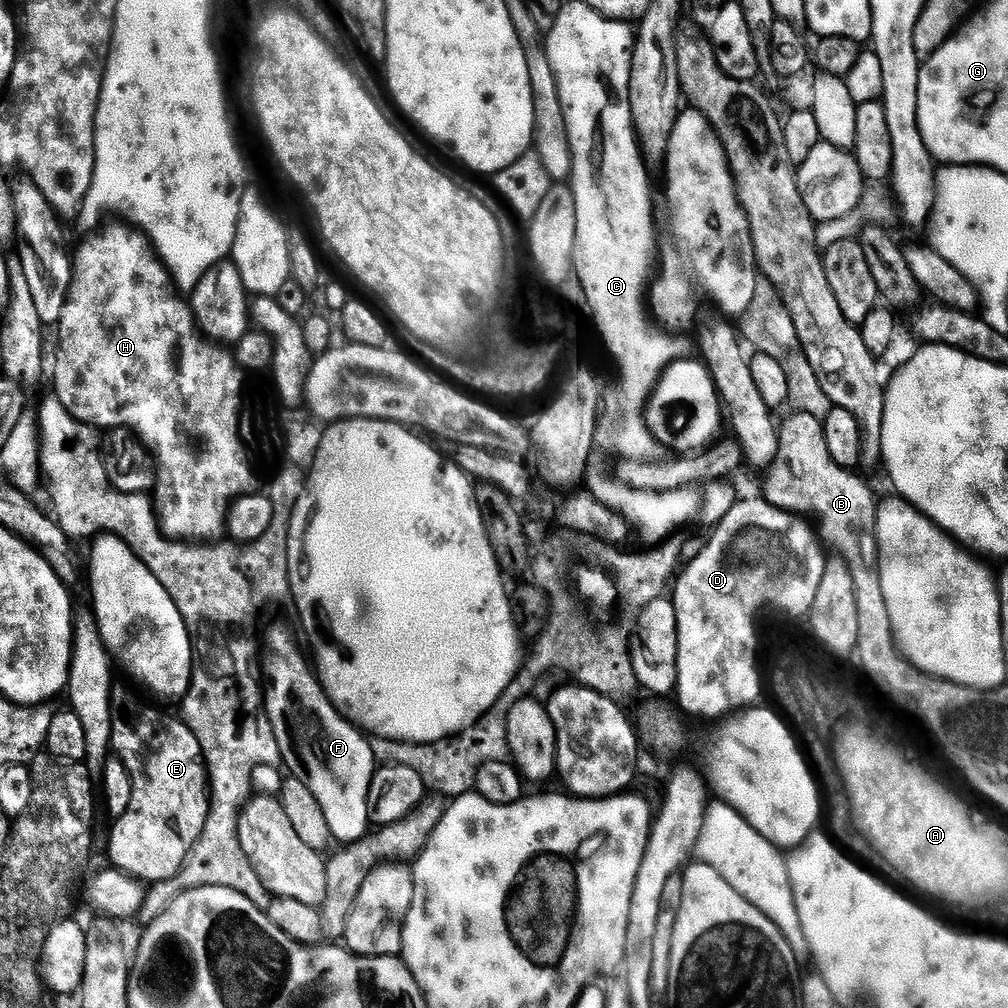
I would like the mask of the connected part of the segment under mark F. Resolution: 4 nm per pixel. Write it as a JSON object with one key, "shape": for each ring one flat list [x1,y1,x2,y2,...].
{"shape":[[280,632,272,640,272,653,266,660,266,691,264,693,264,709,268,712,270,726,274,730,274,738,278,738,280,747,278,756,289,768,295,779,303,780,304,787,318,802,326,820,326,832,341,845,347,846,361,840,370,831,368,819,368,795,372,775,378,767,369,737,356,725,345,720,340,711,333,706,330,698,324,693,319,679,311,667,300,661,300,652,292,645,286,633]]}

